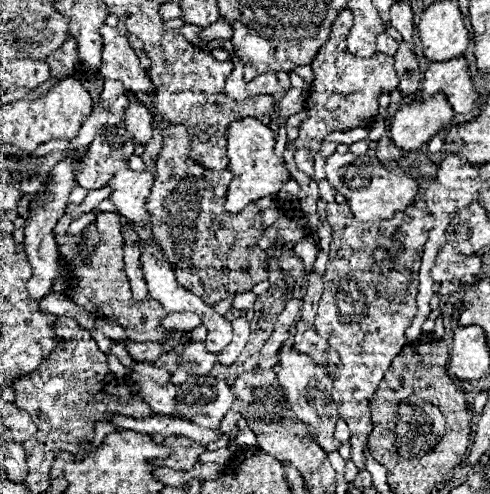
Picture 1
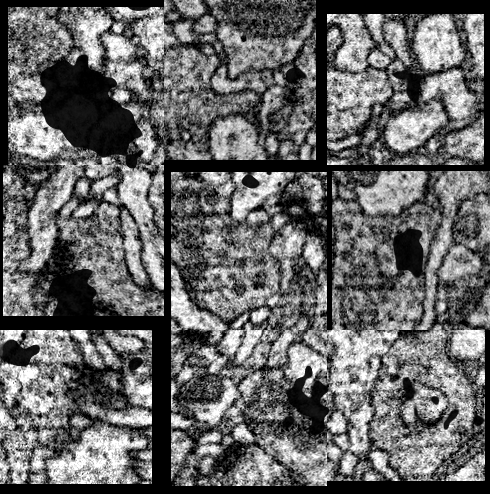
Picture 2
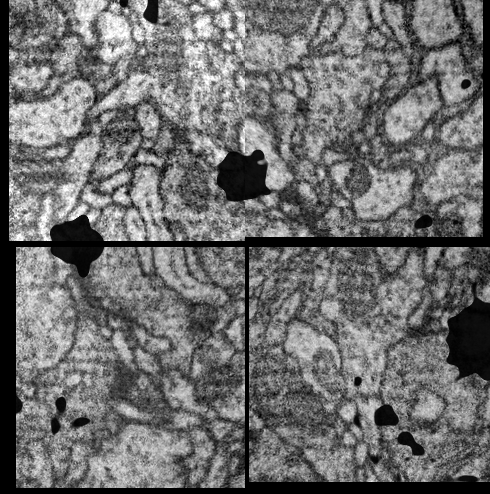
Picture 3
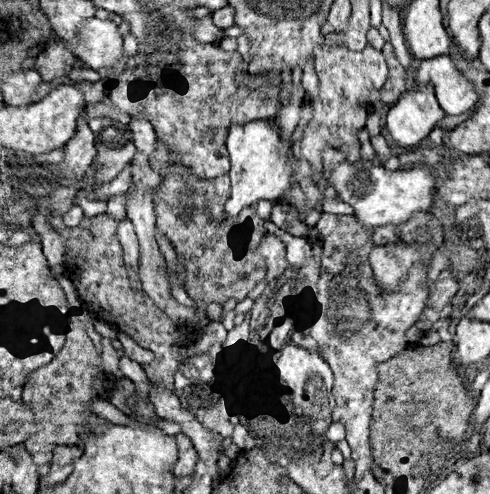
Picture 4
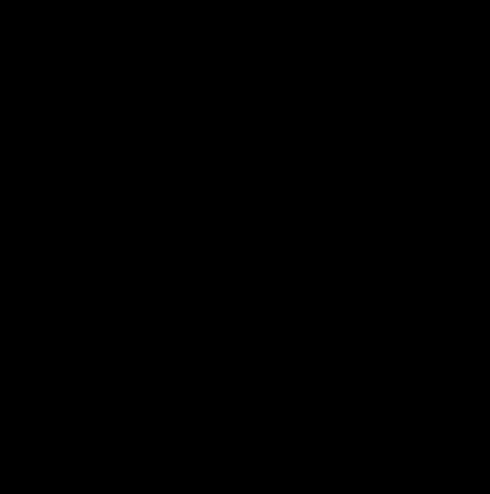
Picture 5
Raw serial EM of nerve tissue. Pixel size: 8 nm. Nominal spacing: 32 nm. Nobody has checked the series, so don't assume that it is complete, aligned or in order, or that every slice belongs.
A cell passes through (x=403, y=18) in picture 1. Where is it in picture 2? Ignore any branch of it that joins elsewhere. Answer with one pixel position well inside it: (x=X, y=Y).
(x=395, y=31)

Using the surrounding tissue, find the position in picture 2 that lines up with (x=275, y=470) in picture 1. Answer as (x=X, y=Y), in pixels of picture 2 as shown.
(x=275, y=469)

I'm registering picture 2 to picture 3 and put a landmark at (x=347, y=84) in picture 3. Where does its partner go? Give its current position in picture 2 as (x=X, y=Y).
(x=346, y=97)

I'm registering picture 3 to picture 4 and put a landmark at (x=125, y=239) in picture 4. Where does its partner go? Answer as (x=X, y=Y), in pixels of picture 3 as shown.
(x=130, y=229)

